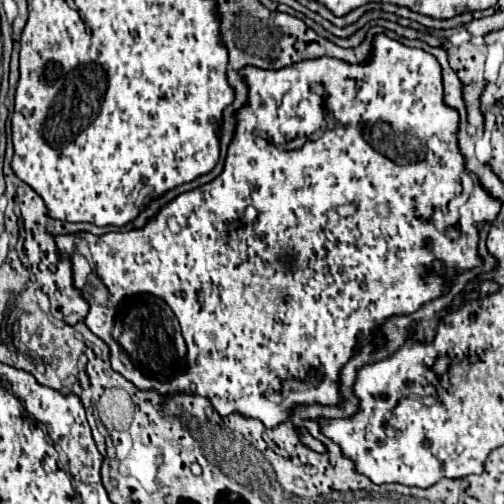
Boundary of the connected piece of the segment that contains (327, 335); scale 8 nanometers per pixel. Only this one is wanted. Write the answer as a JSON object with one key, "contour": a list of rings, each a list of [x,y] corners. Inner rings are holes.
{"contour":[[[375,35],[371,55],[363,63],[357,63],[357,65],[339,63],[339,59],[323,57],[323,59],[295,63],[295,67],[283,67],[279,71],[243,67],[243,71],[239,71],[239,77],[247,83],[247,89],[249,89],[247,103],[235,111],[237,131],[235,131],[233,141],[229,143],[223,171],[219,177],[215,177],[213,181],[209,181],[197,189],[177,195],[173,201],[169,201],[165,207],[161,207],[155,217],[151,217],[143,227],[139,227],[135,231],[125,231],[125,233],[113,231],[113,233],[105,233],[105,235],[93,235],[93,233],[81,231],[81,233],[69,233],[69,235],[55,235],[55,243],[57,243],[59,255],[69,257],[69,261],[71,261],[73,287],[77,291],[81,291],[85,287],[89,275],[97,275],[109,293],[109,303],[103,303],[103,305],[97,305],[93,301],[89,303],[91,323],[85,324],[99,339],[103,339],[107,343],[107,347],[110,348],[113,370],[119,372],[141,391],[157,391],[161,397],[171,397],[177,393],[201,395],[201,397],[209,399],[209,403],[215,407],[215,411],[219,415],[239,413],[249,419],[259,419],[267,429],[275,429],[279,423],[283,423],[283,419],[287,419],[287,413],[283,411],[281,401],[277,401],[277,397],[273,397],[267,391],[263,393],[263,389],[259,385],[269,385],[269,381],[259,379],[257,369],[273,371],[277,367],[283,367],[283,363],[293,363],[293,361],[289,361],[289,357],[291,359],[295,357],[297,359],[295,363],[311,363],[317,369],[323,369],[323,385],[325,385],[325,391],[331,391],[331,405],[339,405],[341,403],[341,395],[339,395],[341,369],[365,345],[373,343],[377,349],[381,349],[385,345],[385,335],[379,327],[389,317],[411,315],[421,305],[449,293],[453,273],[461,275],[473,267],[483,265],[483,259],[477,253],[479,231],[483,229],[485,223],[493,223],[497,219],[497,215],[501,211],[501,201],[497,197],[493,197],[479,183],[479,177],[475,173],[467,171],[465,157],[459,151],[459,139],[457,139],[459,113],[457,113],[457,109],[443,103],[441,67],[437,63],[437,59],[423,49],[405,47],[399,41],[393,41],[385,35]],[[451,203],[459,205],[459,217],[457,217],[457,223],[445,227],[445,233],[441,233],[435,227],[435,223],[431,223],[431,217],[437,211],[449,211]],[[256,209],[259,209],[259,217],[257,217]],[[243,211],[243,216],[231,223],[229,230],[241,228],[245,223],[253,222],[256,218],[257,221],[239,231],[227,231],[227,223],[231,219],[237,219]],[[73,235],[81,235],[89,241],[87,257],[73,253],[73,249],[71,249]],[[435,259],[439,259],[445,265],[445,275],[439,275],[431,269],[431,263]],[[289,263],[291,265],[286,268],[286,271],[294,271],[295,263],[297,263],[297,271],[293,275],[287,275],[292,272],[285,272],[283,269]],[[287,295],[291,295],[293,299],[285,301]]]}

